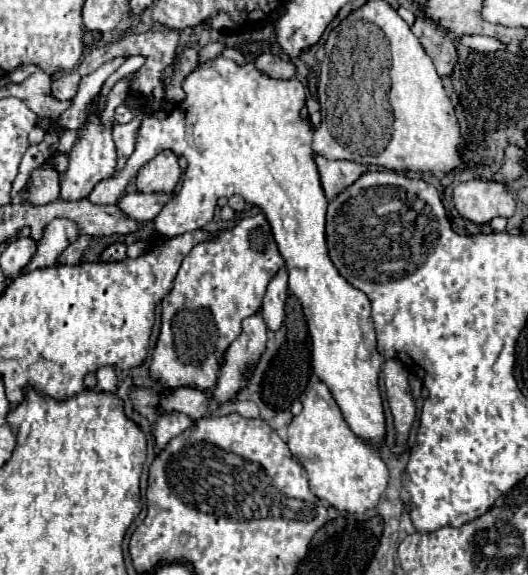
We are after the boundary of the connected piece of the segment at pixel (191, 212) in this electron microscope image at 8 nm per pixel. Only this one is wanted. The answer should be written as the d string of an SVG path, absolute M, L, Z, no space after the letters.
M219 57L209 63L201 63L197 71L193 71L185 83L183 89L187 93L185 101L177 105L177 109L165 117L147 117L141 121L141 127L137 131L137 143L135 151L125 163L121 171L117 171L113 177L103 179L95 185L93 193L89 195L91 203L97 205L115 205L121 195L125 193L125 185L131 177L137 175L137 171L151 161L157 153L163 149L173 151L175 155L181 155L187 159L185 169L185 181L181 193L163 207L161 215L155 219L155 227L161 233L161 237L177 237L189 231L203 229L213 219L213 209L217 207L219 197L231 197L233 193L241 195L247 203L257 205L273 231L273 237L277 241L279 253L285 259L285 267L289 273L289 291L301 301L303 313L307 317L311 341L313 341L313 371L315 375L331 389L337 405L343 411L343 417L351 431L357 437L365 437L371 441L371 445L379 447L385 435L385 417L383 417L383 403L377 387L379 371L381 371L381 355L377 353L375 345L375 327L371 321L371 305L363 291L355 289L351 283L347 283L335 265L329 259L327 243L325 243L325 211L327 211L327 197L321 187L319 171L313 161L313 127L309 121L303 121L299 115L299 109L305 105L305 89L299 81L277 81L261 75L253 63L247 63L245 67L239 67L235 61Z

